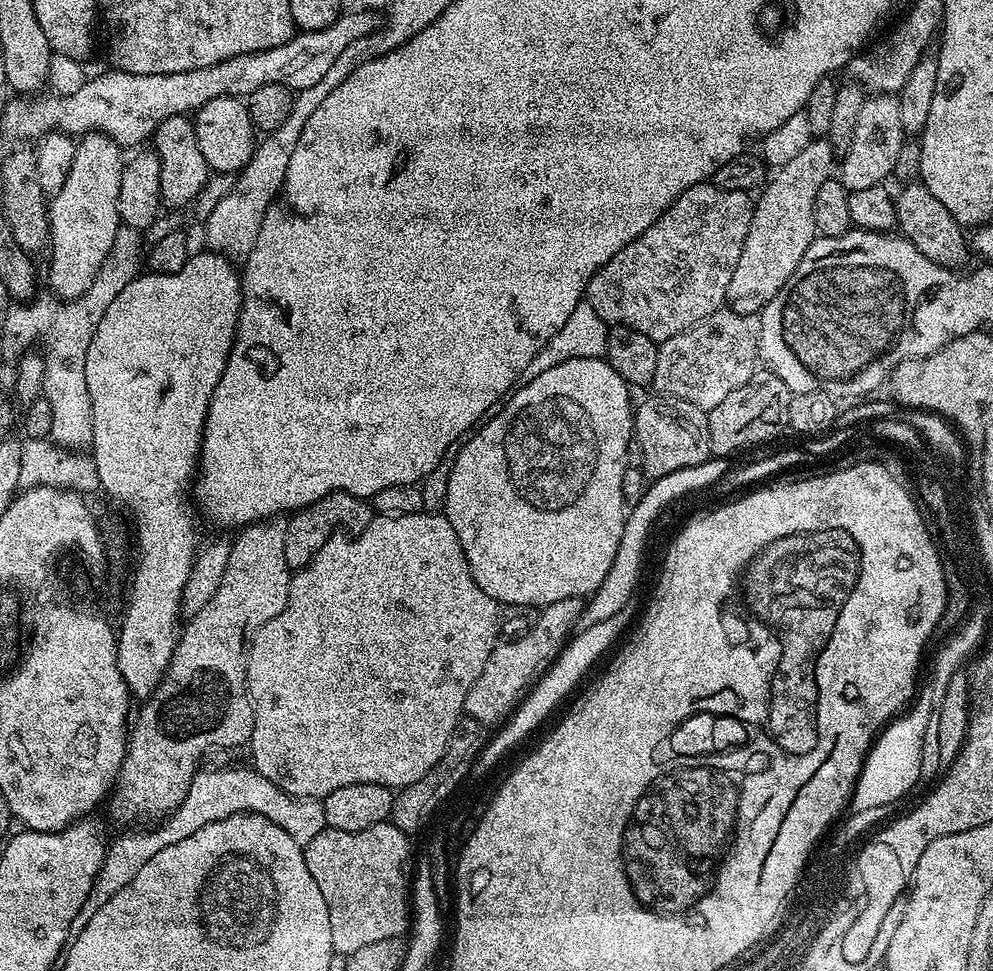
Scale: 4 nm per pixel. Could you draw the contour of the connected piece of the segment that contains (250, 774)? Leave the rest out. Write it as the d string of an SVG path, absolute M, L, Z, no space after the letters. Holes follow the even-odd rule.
M251 767L223 768L222 770L197 771L195 778L190 782L190 790L186 798L178 805L163 822L157 823L149 832L132 832L124 836L116 845L109 847L104 859L104 865L96 876L96 884L88 895L87 907L95 910L106 906L122 886L126 886L138 874L138 870L158 854L166 846L174 842L182 842L182 838L190 838L194 830L202 830L202 826L210 826L210 822L218 822L230 818L239 812L257 812L270 822L282 826L296 842L306 846L324 827L324 806L320 800L307 798L296 799L287 796L281 788L274 786L261 772ZM165 823L165 824L164 824ZM157 827L157 828L156 828Z

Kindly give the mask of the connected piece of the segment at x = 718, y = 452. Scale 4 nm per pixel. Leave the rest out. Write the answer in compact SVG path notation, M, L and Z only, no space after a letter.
M767 370L755 372L750 382L746 382L746 386L738 386L738 390L734 390L726 402L707 409L712 456L728 458L731 452L747 444L764 444L774 439L783 428L789 427L788 415L793 395L778 374Z

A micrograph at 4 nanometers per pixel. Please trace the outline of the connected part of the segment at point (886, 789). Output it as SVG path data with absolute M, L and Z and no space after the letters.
M924 694L924 697L918 700L903 714L895 717L880 735L875 737L851 796L850 804L855 811L871 810L875 807L887 809L887 804L902 799L912 787L917 787L920 779L922 742L930 728L928 719L931 721L934 716L931 695Z

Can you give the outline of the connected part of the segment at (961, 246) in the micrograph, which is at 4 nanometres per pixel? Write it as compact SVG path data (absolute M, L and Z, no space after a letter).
M908 182L901 188L904 189L900 193L895 193L894 203L898 228L903 237L935 264L953 270L962 268L968 256L970 257L967 241L961 236L962 225L952 217L950 210L946 210L946 206L942 206L942 202L938 202L938 198L934 198L934 194L930 194L923 182Z

